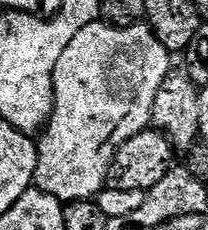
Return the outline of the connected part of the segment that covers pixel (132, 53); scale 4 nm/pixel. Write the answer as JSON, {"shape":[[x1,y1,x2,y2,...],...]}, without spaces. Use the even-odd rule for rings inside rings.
{"shape":[[97,21,83,27,74,41,66,45,54,69,52,116,38,139,35,186,65,205,98,196,106,187,108,166,117,149,152,123,154,97,158,97,162,81,173,70,172,59,147,22,118,27,114,23]]}

